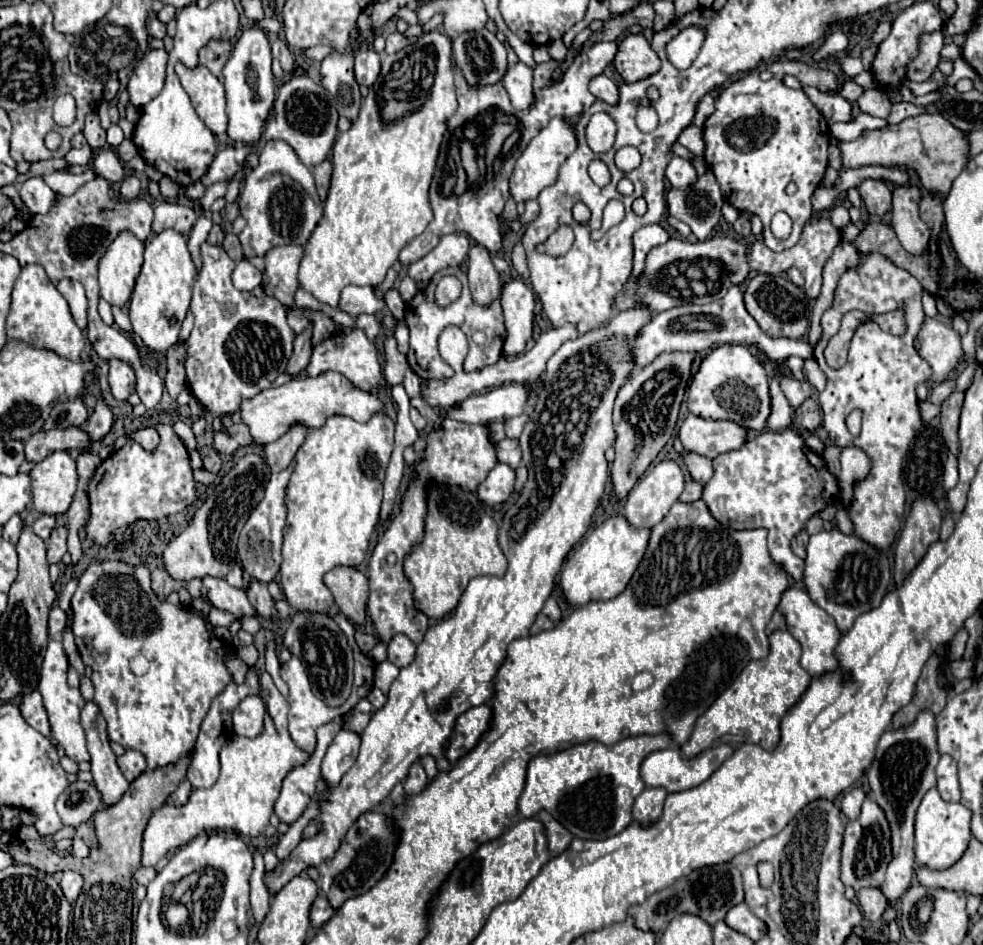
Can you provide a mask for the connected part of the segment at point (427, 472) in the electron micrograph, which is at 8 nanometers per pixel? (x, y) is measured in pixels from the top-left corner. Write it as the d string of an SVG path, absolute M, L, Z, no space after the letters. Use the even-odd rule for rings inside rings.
M444 419L444 427L432 431L428 437L428 447L416 467L416 477L436 477L436 481L452 481L462 489L476 491L496 463L498 459L494 453L494 445L488 437L488 427L464 425Z

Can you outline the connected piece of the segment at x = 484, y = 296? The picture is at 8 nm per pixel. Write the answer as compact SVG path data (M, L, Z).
M474 245L468 255L468 281L470 281L470 293L472 299L478 305L490 305L498 299L500 293L500 273L494 269L490 261L490 253Z

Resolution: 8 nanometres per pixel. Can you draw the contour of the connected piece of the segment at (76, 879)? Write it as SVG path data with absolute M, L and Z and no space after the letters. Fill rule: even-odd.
M66 871L66 873L62 875L60 887L62 887L62 891L64 891L66 899L68 899L70 903L76 903L78 895L80 895L80 891L82 891L82 877L80 877L80 873Z

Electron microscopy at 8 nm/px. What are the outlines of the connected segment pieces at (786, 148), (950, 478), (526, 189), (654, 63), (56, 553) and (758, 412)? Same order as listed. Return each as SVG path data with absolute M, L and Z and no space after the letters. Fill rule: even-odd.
M800 61L768 63L752 69L740 81L724 87L716 99L716 111L704 125L704 159L708 169L716 175L730 205L762 219L764 243L772 251L788 249L800 239L802 227L812 215L810 197L820 185L828 165L830 145L830 129L824 115L808 99L804 89L786 87L782 81L784 75L808 79L808 85L828 95L834 95L840 89L838 77L828 69L816 69ZM760 71L772 71L772 79L762 81ZM790 181L798 185L794 195L786 195L784 191ZM778 211L788 213L794 223L792 235L782 241L778 241L770 231L770 219Z
M948 455L943 463L942 486L946 491L958 483L958 463L956 456Z
M554 117L532 141L530 145L524 149L524 153L520 155L520 159L516 161L514 173L510 177L510 193L514 197L514 201L528 201L528 199L536 199L538 193L544 187L550 187L556 183L558 177L558 169L560 165L566 161L566 157L578 147L578 139L574 133L574 127L568 119L560 119Z
M628 35L620 41L618 53L614 57L616 71L630 83L646 79L654 75L660 69L660 59L652 51L646 37L640 35Z
M56 527L48 539L48 561L50 563L60 563L64 553L66 553L66 537L68 529L66 527Z
M720 345L700 365L688 389L688 409L704 419L734 421L748 431L762 433L770 417L768 377L760 361L744 345Z

